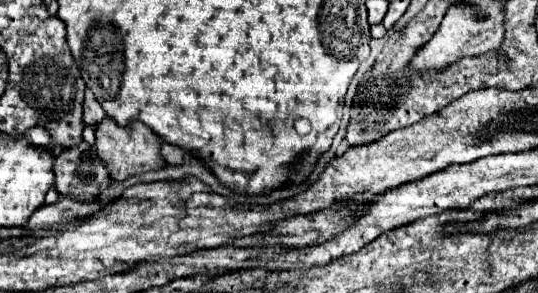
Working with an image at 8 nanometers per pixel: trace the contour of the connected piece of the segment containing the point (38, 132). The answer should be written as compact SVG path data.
M31 129L31 133L27 133L27 137L37 147L45 147L51 143L51 131L49 129Z

